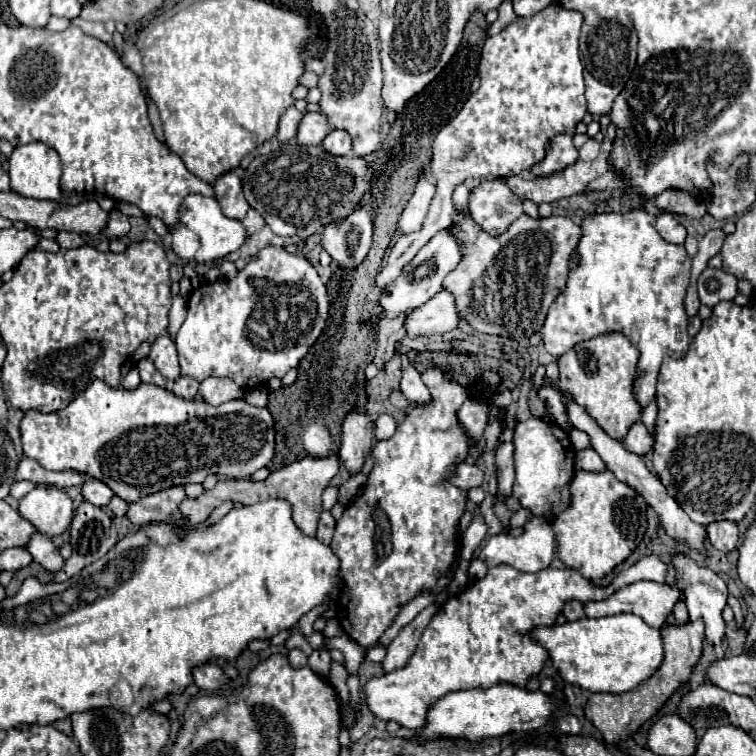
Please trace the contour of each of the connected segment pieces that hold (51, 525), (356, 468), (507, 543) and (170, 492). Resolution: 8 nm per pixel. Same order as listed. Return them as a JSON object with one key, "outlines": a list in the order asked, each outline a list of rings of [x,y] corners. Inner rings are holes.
{"outlines":[[[[53,485],[35,487],[19,501],[19,513],[47,537],[61,535],[73,519],[73,501],[63,489]]],[[[349,413],[343,421],[343,437],[339,457],[351,475],[359,473],[365,459],[371,455],[373,447],[373,431],[371,419],[367,413]]],[[[533,517],[531,521],[525,523],[525,533],[519,535],[519,537],[513,537],[509,533],[499,533],[499,535],[487,539],[487,543],[483,545],[483,549],[479,553],[479,559],[489,569],[497,567],[501,563],[507,563],[507,565],[513,565],[521,571],[535,573],[535,571],[541,571],[541,569],[549,567],[549,563],[553,559],[553,549],[555,549],[555,537],[553,537],[551,525],[547,521],[543,521],[541,517]]],[[[169,487],[169,489],[157,491],[157,493],[145,495],[145,497],[137,499],[135,503],[129,503],[125,517],[135,527],[143,527],[153,521],[167,521],[169,517],[173,517],[173,513],[177,511],[177,505],[183,499],[185,499],[183,487]]]]}

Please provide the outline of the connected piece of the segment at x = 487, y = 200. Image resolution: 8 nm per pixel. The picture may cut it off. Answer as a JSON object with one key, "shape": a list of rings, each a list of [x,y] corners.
{"shape":[[[485,179],[469,195],[471,217],[487,233],[503,233],[523,215],[521,199],[507,187],[505,179]]]}

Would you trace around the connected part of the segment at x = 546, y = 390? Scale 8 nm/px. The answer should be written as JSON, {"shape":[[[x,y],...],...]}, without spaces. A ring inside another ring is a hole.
{"shape":[[[543,385],[543,387],[539,389],[539,399],[547,405],[547,409],[549,409],[549,413],[553,415],[555,423],[557,423],[557,425],[561,425],[565,431],[569,431],[569,429],[571,429],[571,423],[567,421],[565,405],[563,405],[563,401],[561,401],[559,391],[557,391],[557,389],[553,389],[551,385]]]}

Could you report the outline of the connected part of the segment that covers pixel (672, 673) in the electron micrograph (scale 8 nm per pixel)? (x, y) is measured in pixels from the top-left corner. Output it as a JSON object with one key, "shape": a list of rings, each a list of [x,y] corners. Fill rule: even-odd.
{"shape":[[[701,619],[697,621],[687,621],[685,625],[669,625],[665,623],[661,627],[661,639],[663,639],[663,649],[665,649],[665,657],[663,663],[659,665],[659,669],[645,679],[639,687],[635,687],[637,691],[625,691],[625,693],[593,693],[587,699],[585,705],[585,717],[603,733],[605,743],[619,743],[625,741],[627,737],[631,737],[641,723],[645,723],[647,719],[651,719],[659,707],[669,699],[669,695],[685,681],[689,681],[691,671],[695,667],[695,663],[701,657],[701,647],[703,647],[703,633],[705,625]]]}

